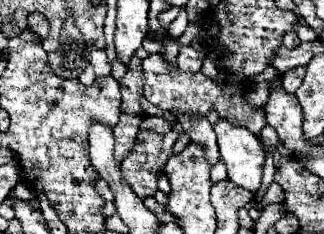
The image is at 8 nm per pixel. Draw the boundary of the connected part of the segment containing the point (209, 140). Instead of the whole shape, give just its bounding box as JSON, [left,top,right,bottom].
[179,117,221,167]

